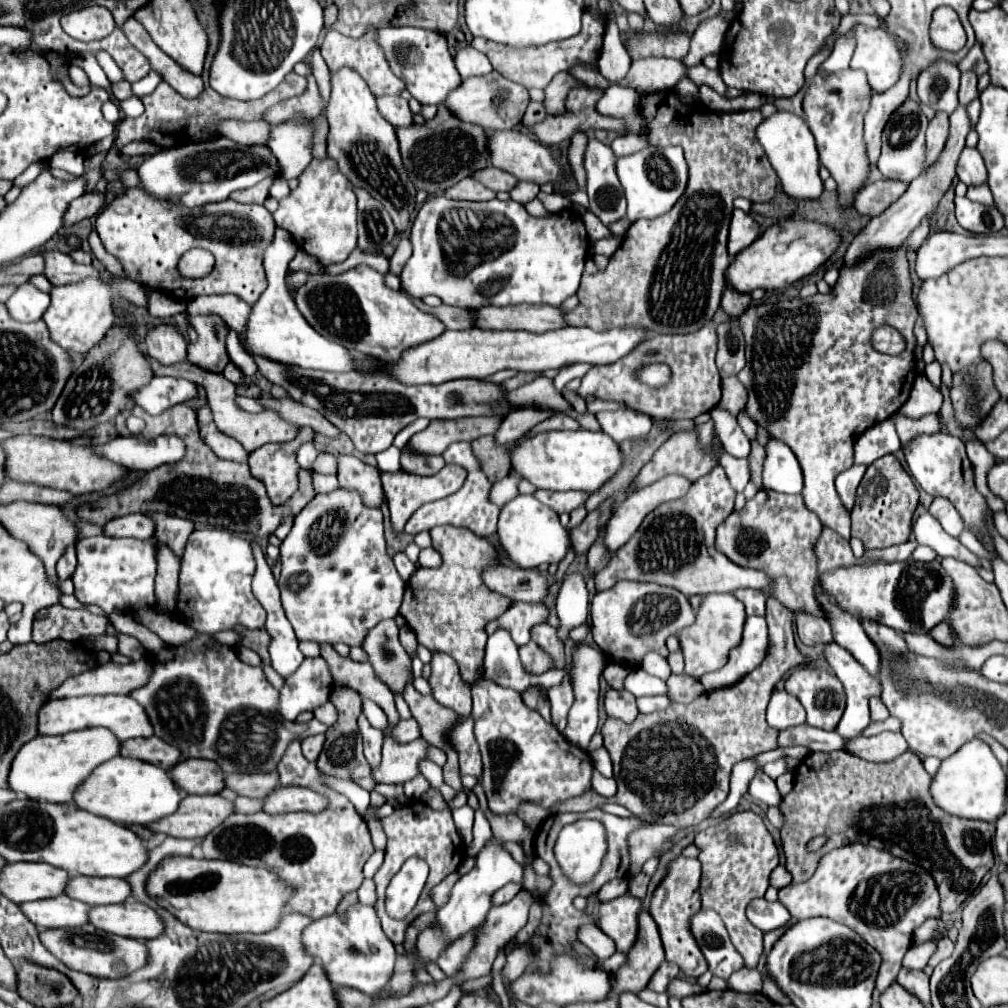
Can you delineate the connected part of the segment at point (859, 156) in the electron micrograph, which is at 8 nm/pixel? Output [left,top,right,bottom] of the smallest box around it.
[804,71,872,209]

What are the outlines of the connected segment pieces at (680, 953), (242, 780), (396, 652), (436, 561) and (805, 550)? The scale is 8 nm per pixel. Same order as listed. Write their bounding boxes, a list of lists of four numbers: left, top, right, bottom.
[[650,857,708,977],[224,773,278,799],[364,619,412,693],[420,547,442,567],[716,491,824,617]]

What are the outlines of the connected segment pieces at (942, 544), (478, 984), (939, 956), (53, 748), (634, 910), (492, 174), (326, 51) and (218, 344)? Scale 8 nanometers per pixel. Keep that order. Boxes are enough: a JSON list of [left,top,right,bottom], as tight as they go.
[[912,513,980,569],[462,975,492,993],[930,936,954,967],[8,727,120,803],[598,893,642,953],[472,167,518,191],[322,27,404,97],[186,315,230,373]]

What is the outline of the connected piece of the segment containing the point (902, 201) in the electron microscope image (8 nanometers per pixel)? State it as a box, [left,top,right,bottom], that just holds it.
[844,107,970,263]

